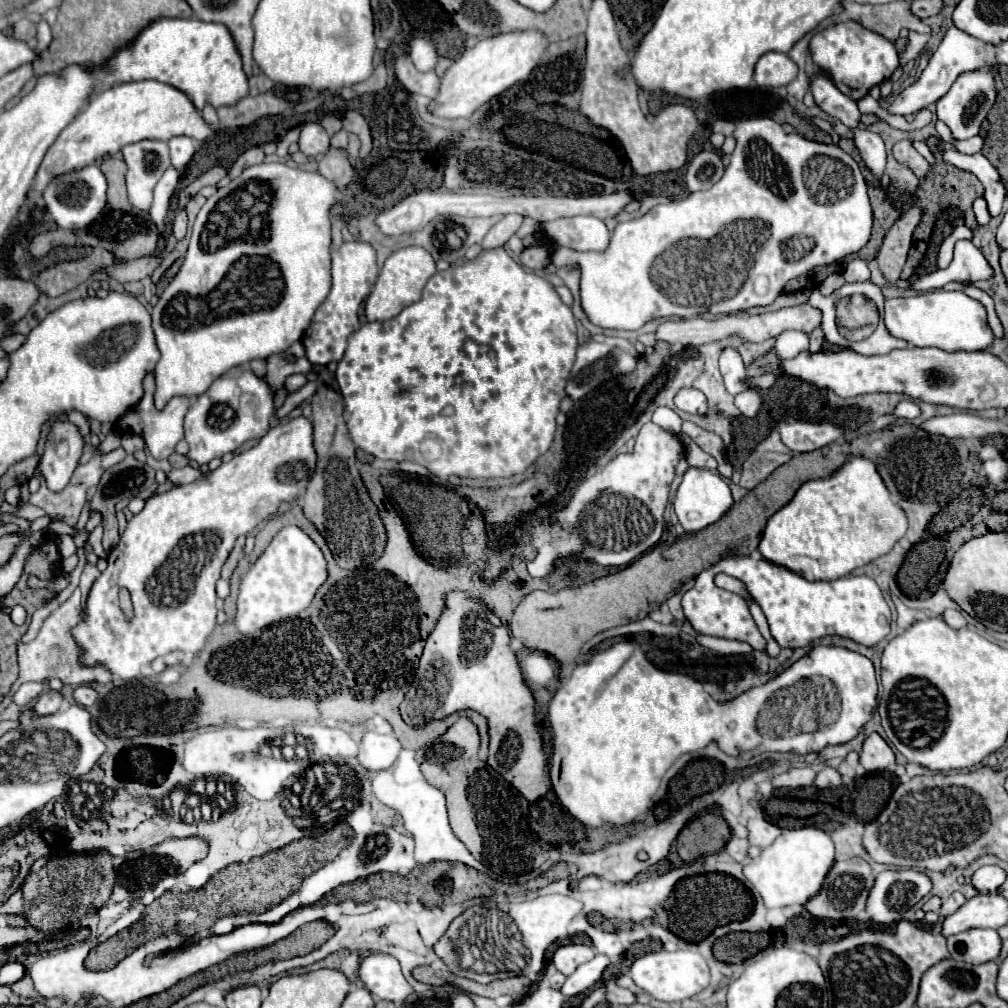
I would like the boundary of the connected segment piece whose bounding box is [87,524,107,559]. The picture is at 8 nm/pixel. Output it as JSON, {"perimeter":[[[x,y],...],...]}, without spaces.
{"perimeter":[[[100,524],[96,527],[89,535],[88,544],[91,545],[93,548],[94,553],[99,558],[106,558],[107,553],[105,552],[104,548],[102,547],[102,537],[103,537],[103,525]]]}

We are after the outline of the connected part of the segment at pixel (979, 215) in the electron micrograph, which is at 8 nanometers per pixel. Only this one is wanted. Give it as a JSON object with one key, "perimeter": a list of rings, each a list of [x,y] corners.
{"perimeter":[[[983,197],[974,201],[974,213],[976,213],[976,219],[980,219],[980,226],[985,226],[991,220],[987,209],[987,203]]]}

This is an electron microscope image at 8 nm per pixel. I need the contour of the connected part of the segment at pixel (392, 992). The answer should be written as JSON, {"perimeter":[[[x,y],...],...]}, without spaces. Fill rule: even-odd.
{"perimeter":[[[374,953],[364,957],[358,965],[358,979],[376,1001],[386,999],[398,1003],[412,993],[412,987],[400,971],[400,963],[392,955]]]}

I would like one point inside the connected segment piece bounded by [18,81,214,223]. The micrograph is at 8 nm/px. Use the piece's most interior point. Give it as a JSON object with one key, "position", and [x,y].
{"position":[122,115]}

